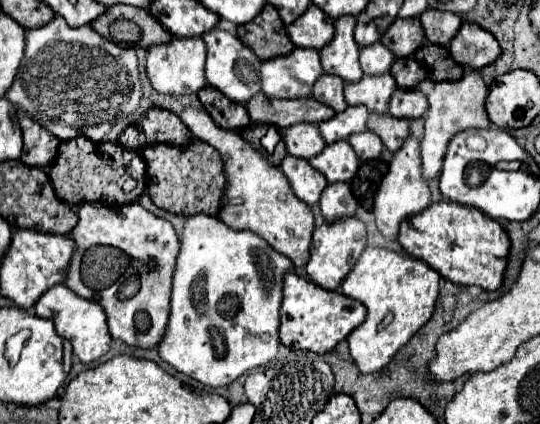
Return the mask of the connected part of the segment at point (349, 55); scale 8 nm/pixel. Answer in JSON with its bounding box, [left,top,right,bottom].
[319,16,363,82]

